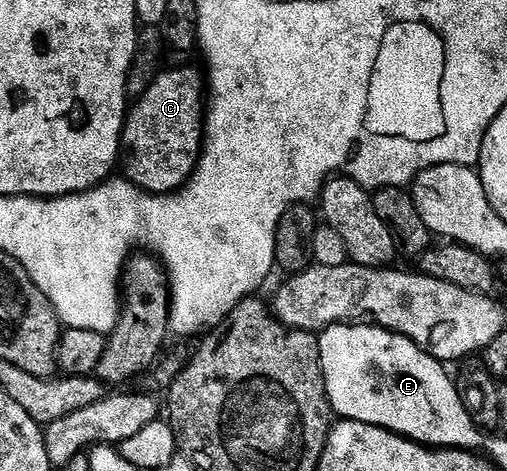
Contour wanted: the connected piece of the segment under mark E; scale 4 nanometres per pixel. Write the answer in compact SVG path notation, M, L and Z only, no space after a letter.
M369 321L332 323L320 332L321 368L329 406L334 416L354 419L385 427L397 435L403 435L415 443L434 449L481 449L485 443L482 428L471 421L467 409L457 392L454 376L448 375L446 364L428 355L422 347L386 327L379 327Z

